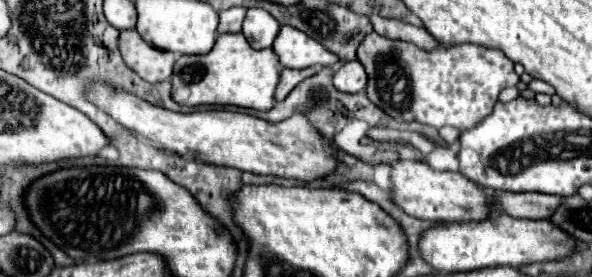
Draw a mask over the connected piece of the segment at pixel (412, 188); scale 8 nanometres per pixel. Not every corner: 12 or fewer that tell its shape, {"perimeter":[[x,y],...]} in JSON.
{"perimeter":[[392,163],[392,203],[432,221],[480,221],[484,197],[460,173]]}

